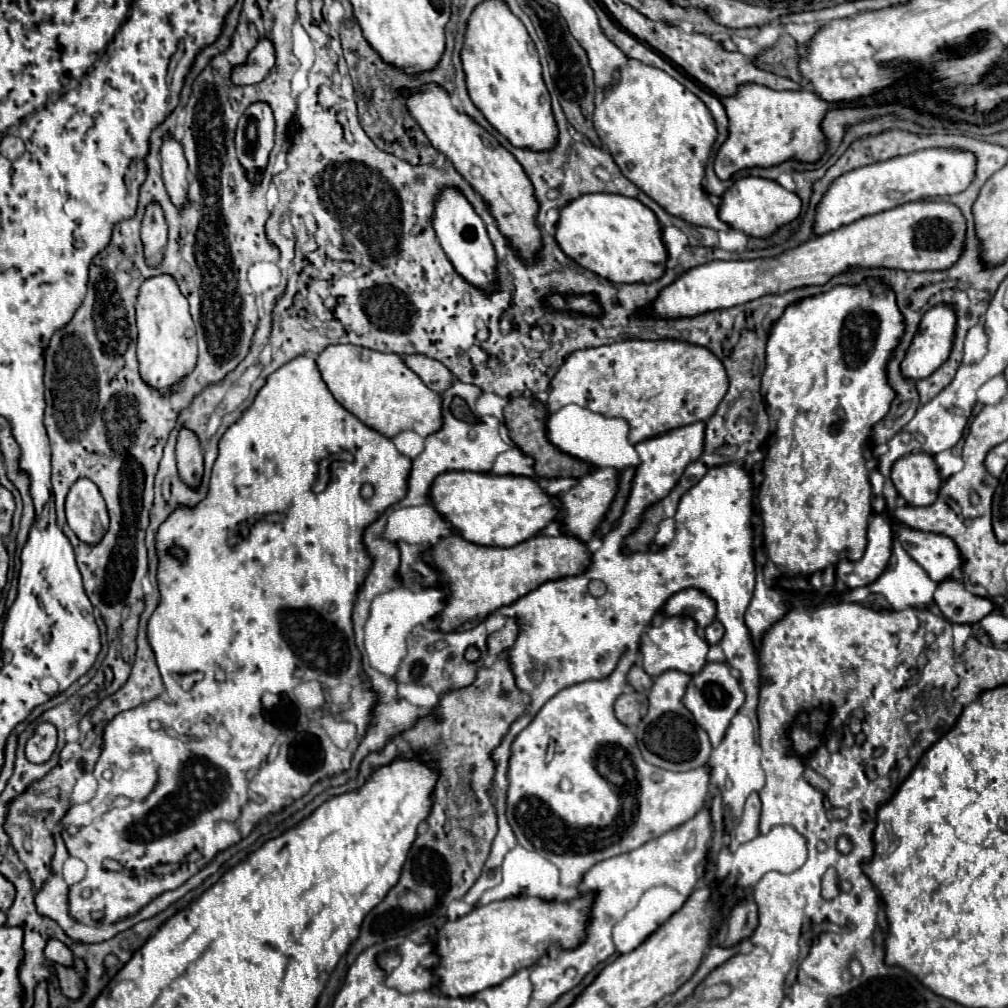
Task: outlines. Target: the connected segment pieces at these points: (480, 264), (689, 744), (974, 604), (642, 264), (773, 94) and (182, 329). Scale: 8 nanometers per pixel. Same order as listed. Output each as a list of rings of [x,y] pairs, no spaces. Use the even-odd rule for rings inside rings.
[[[443,187],[435,197],[435,211],[433,211],[433,227],[437,239],[447,253],[449,261],[457,269],[457,273],[467,279],[471,285],[479,289],[493,289],[495,287],[495,251],[489,243],[489,235],[485,223],[475,213],[473,205],[463,197],[463,193],[455,187]]]
[[[667,671],[659,675],[649,693],[649,711],[637,725],[637,743],[643,759],[655,767],[669,771],[689,771],[707,763],[711,755],[711,741],[707,733],[695,723],[691,711],[681,703],[691,677],[681,671]]]
[[[947,579],[937,585],[935,603],[951,623],[975,623],[993,609],[991,601],[969,593],[957,579]]]
[[[587,193],[577,197],[575,201],[569,201],[559,211],[559,221],[555,225],[555,241],[569,259],[613,283],[649,283],[659,279],[665,271],[667,251],[661,241],[659,221],[649,207],[631,197],[613,193]]]
[[[745,85],[735,97],[725,97],[721,103],[729,119],[729,137],[717,151],[715,173],[723,181],[747,167],[771,167],[787,159],[817,161],[825,151],[819,123],[833,105],[827,105],[813,91],[773,91],[763,85]]]
[[[155,275],[143,281],[137,295],[137,359],[141,377],[155,389],[165,391],[175,381],[191,373],[197,361],[197,339],[195,325],[189,315],[189,303],[183,293],[179,293],[179,285],[171,275]]]

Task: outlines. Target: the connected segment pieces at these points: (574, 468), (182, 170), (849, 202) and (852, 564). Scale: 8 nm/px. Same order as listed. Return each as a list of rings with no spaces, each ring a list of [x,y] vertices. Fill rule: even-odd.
[[[529,397],[509,399],[509,403],[503,409],[503,423],[505,423],[507,431],[509,431],[509,437],[521,449],[521,453],[529,455],[535,461],[533,471],[535,471],[537,477],[545,477],[545,479],[551,479],[551,477],[573,477],[573,479],[579,479],[585,473],[589,473],[591,467],[587,463],[561,453],[559,449],[555,449],[549,443],[547,433],[545,433],[545,419],[547,419],[545,407],[537,399],[529,399]]]
[[[167,133],[161,143],[161,167],[171,201],[175,205],[183,205],[187,195],[187,159],[183,145],[171,133]]]
[[[935,147],[935,149],[921,149],[905,157],[879,161],[869,167],[859,167],[853,169],[851,173],[843,173],[843,177],[837,177],[829,185],[827,193],[821,197],[819,205],[815,207],[813,233],[823,235],[835,231],[861,217],[899,207],[907,201],[961,193],[973,183],[975,165],[977,165],[975,153],[967,149]]]
[[[871,515],[867,529],[867,547],[859,561],[849,561],[841,557],[837,563],[837,579],[843,581],[849,589],[871,585],[887,567],[891,557],[893,531],[881,515]]]

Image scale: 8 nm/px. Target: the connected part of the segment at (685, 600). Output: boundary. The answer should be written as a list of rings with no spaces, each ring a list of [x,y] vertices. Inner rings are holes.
[[[685,589],[667,599],[663,605],[663,615],[691,617],[697,623],[699,631],[703,631],[715,619],[715,603],[697,589]]]

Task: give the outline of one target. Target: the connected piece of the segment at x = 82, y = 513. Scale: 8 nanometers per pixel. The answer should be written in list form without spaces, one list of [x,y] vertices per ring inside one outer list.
[[[85,477],[71,485],[65,501],[65,513],[67,523],[75,531],[75,535],[89,545],[97,543],[107,531],[109,517],[105,501],[97,485],[93,481],[87,481]]]

